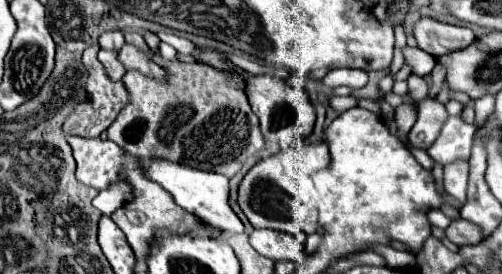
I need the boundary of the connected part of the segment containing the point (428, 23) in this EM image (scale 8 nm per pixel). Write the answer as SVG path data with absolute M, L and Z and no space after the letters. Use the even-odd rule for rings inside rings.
M429 17L414 25L413 35L417 38L419 48L433 56L443 56L453 50L467 48L475 40L467 26L442 23Z

